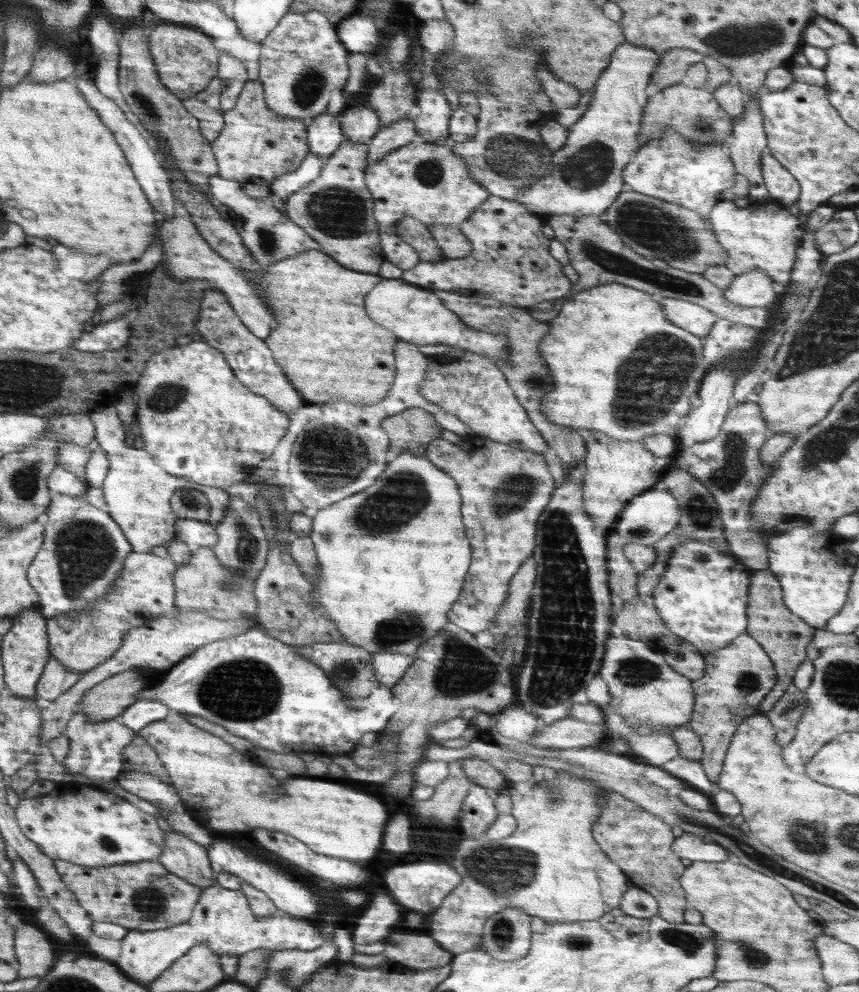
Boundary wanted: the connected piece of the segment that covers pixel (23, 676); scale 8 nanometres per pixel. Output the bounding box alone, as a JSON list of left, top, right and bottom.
[1,608,51,701]

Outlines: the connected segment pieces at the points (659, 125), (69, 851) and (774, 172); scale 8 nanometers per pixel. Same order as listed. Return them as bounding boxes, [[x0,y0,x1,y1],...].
[[638,83,732,145],[15,782,164,867],[762,151,800,210]]

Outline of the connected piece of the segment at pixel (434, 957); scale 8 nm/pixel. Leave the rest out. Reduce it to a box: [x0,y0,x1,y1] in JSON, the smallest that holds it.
[354,934,453,970]

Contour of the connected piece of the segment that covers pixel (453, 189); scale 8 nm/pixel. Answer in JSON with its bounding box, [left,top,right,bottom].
[364,142,488,270]

